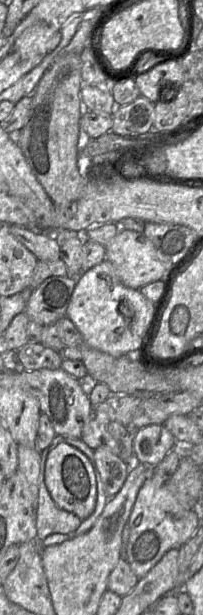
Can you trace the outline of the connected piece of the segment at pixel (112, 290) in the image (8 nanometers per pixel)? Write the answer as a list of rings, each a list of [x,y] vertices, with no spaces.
[[[105,259],[76,278],[75,289],[67,308],[66,317],[72,321],[90,347],[114,357],[133,355],[139,358],[142,357],[152,326],[154,303],[145,298],[139,289],[132,289],[123,285],[112,264]]]

